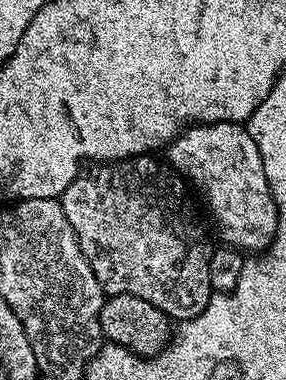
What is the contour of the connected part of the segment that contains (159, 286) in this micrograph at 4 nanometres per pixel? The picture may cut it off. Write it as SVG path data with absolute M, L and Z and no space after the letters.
M152 154L132 155L129 159L116 159L113 163L102 163L92 169L94 171L86 170L78 174L59 198L63 213L79 241L79 249L83 249L101 290L106 296L143 297L143 301L151 301L155 309L173 321L194 319L203 313L211 294L211 242L209 243L209 235L189 200L190 188L186 180L168 162L161 160L160 163Z

